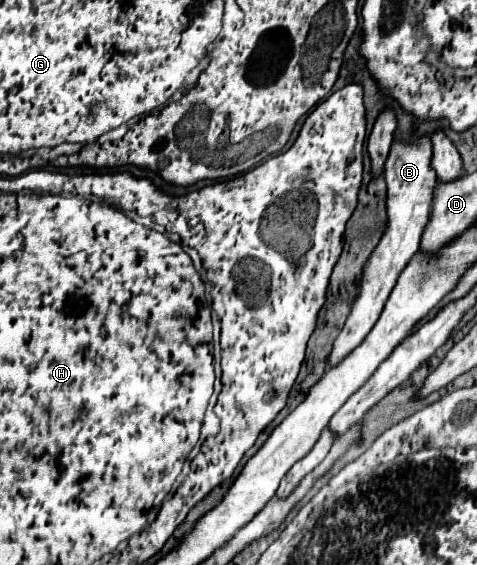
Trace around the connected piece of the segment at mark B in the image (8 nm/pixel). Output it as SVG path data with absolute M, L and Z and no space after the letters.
M421 135L415 141L405 141L405 139L395 139L389 151L389 157L385 161L385 181L387 181L387 229L381 237L381 243L375 247L373 255L369 257L365 269L363 269L363 279L359 283L359 295L353 303L351 315L339 333L339 337L333 343L333 349L329 353L327 365L333 367L341 363L361 341L367 337L367 333L373 329L377 323L385 299L389 297L389 291L393 289L393 283L397 283L397 275L405 269L405 263L417 253L421 233L425 229L425 223L429 219L431 211L431 201L433 201L433 185L437 185L435 171L431 167L431 155L433 155L433 145L429 135Z

